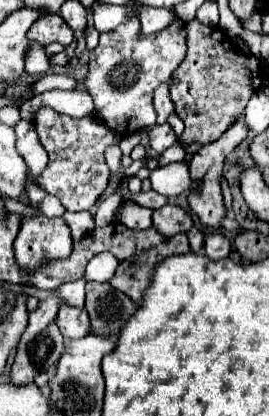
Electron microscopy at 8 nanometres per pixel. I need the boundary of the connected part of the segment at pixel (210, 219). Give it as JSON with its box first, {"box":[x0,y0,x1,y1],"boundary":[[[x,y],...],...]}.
{"box":[187,118,249,226],"boundary":[[[239,118],[219,140],[211,142],[211,144],[205,144],[201,150],[197,150],[193,154],[193,158],[189,160],[189,176],[193,178],[193,182],[197,182],[197,190],[191,190],[191,194],[187,196],[187,202],[189,202],[189,208],[199,216],[201,224],[205,226],[221,226],[221,218],[227,216],[227,210],[225,210],[225,204],[223,204],[223,196],[221,196],[221,168],[223,168],[223,162],[225,162],[225,156],[241,142],[245,140],[249,134],[247,130],[247,124],[243,118]]]}

